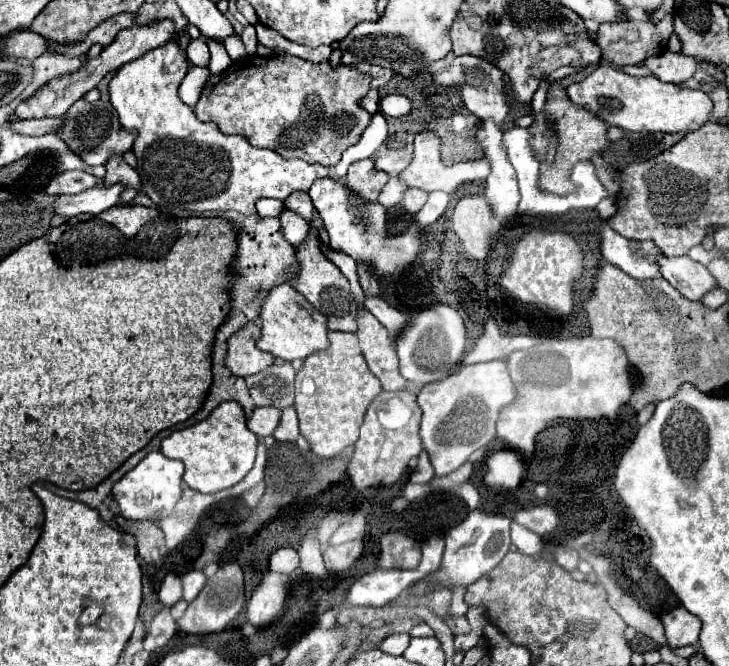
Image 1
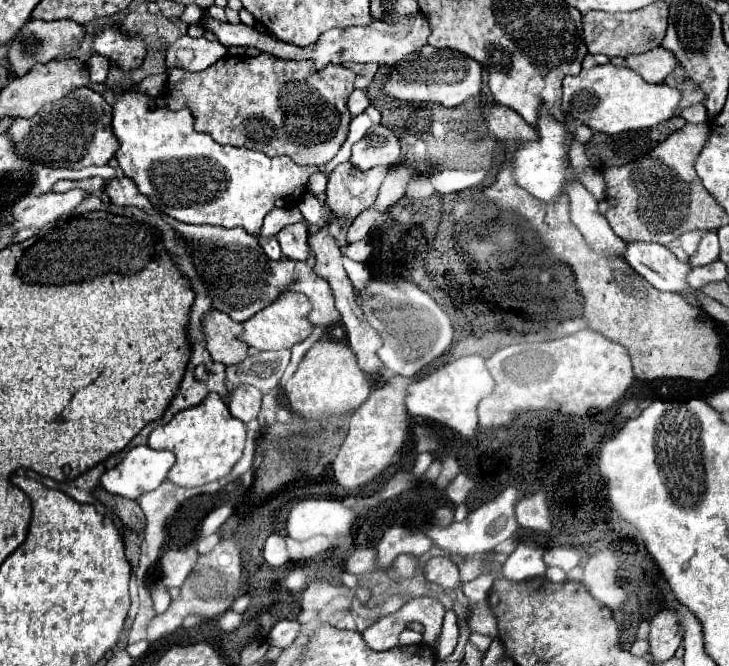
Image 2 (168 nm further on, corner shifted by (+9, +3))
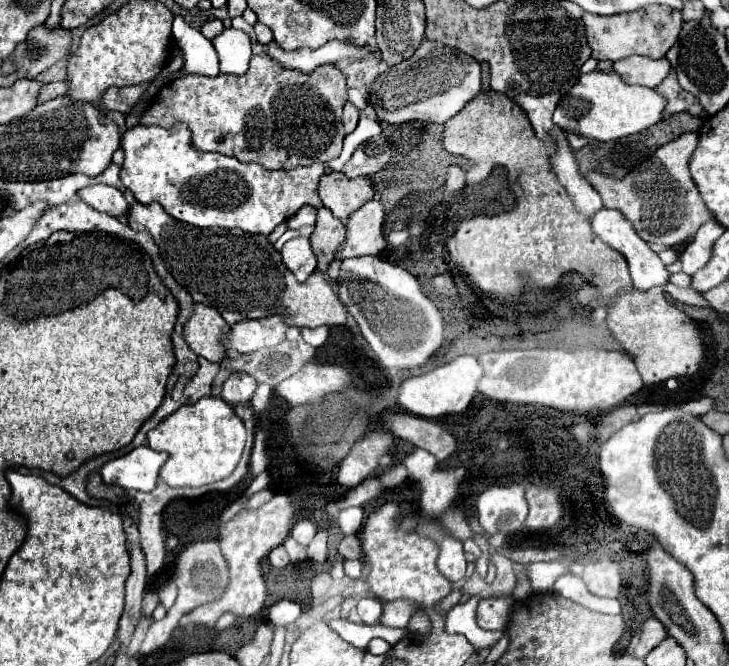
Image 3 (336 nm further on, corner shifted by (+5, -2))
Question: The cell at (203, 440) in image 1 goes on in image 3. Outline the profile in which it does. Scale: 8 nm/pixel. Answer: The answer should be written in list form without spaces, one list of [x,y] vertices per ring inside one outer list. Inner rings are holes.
[[[203,397],[193,405],[181,405],[165,417],[147,433],[147,443],[155,451],[169,453],[169,459],[159,471],[159,477],[167,485],[201,487],[221,481],[235,471],[245,447],[245,425],[221,397]]]

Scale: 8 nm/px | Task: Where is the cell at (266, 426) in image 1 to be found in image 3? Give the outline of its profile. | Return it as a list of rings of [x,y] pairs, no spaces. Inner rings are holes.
[[[231,373],[227,377],[227,381],[223,383],[221,397],[231,405],[251,403],[255,387],[257,387],[257,381],[251,375],[247,375],[247,373]]]

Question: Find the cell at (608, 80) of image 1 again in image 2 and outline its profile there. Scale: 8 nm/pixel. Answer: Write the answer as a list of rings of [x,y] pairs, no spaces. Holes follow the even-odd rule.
[[[595,66],[581,70],[577,76],[563,80],[561,110],[575,120],[585,122],[595,132],[619,134],[627,130],[651,128],[675,116],[681,102],[681,92],[667,84],[647,84],[637,72],[625,66]]]

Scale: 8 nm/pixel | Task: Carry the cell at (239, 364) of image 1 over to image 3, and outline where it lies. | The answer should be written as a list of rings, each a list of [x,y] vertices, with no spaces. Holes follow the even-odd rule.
[[[195,303],[193,315],[185,323],[183,337],[193,353],[219,363],[225,357],[225,349],[219,345],[219,341],[227,335],[227,329],[229,325],[219,315],[219,311],[209,305]]]

